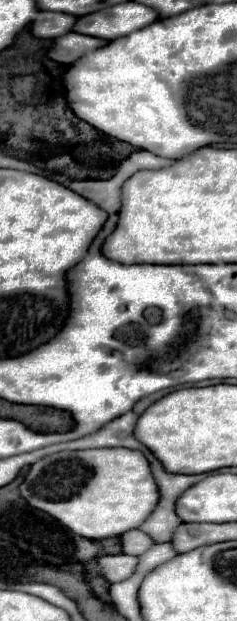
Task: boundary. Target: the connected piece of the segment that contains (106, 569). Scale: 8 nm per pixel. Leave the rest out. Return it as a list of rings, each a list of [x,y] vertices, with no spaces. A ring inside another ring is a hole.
[[[117,554],[117,556],[99,556],[97,558],[97,566],[99,566],[99,572],[101,576],[107,580],[107,582],[123,582],[127,580],[135,566],[137,566],[137,558],[135,556],[129,556],[129,554]]]

